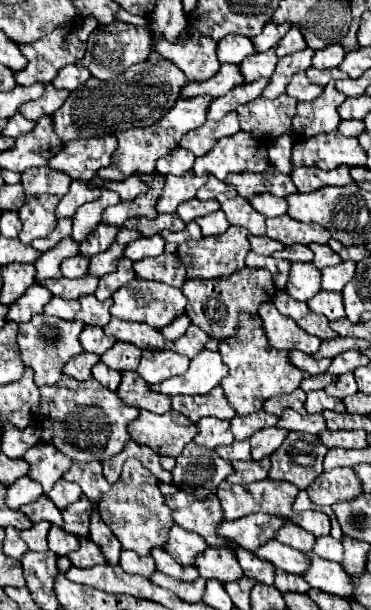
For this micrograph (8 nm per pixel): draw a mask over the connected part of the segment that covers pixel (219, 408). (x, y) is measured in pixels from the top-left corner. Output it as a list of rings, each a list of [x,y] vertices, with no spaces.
[[[215,386],[215,390],[205,396],[175,396],[173,410],[185,414],[191,422],[197,422],[203,416],[213,416],[219,420],[231,420],[235,416],[235,410],[231,410],[231,402],[227,402],[221,386]]]

